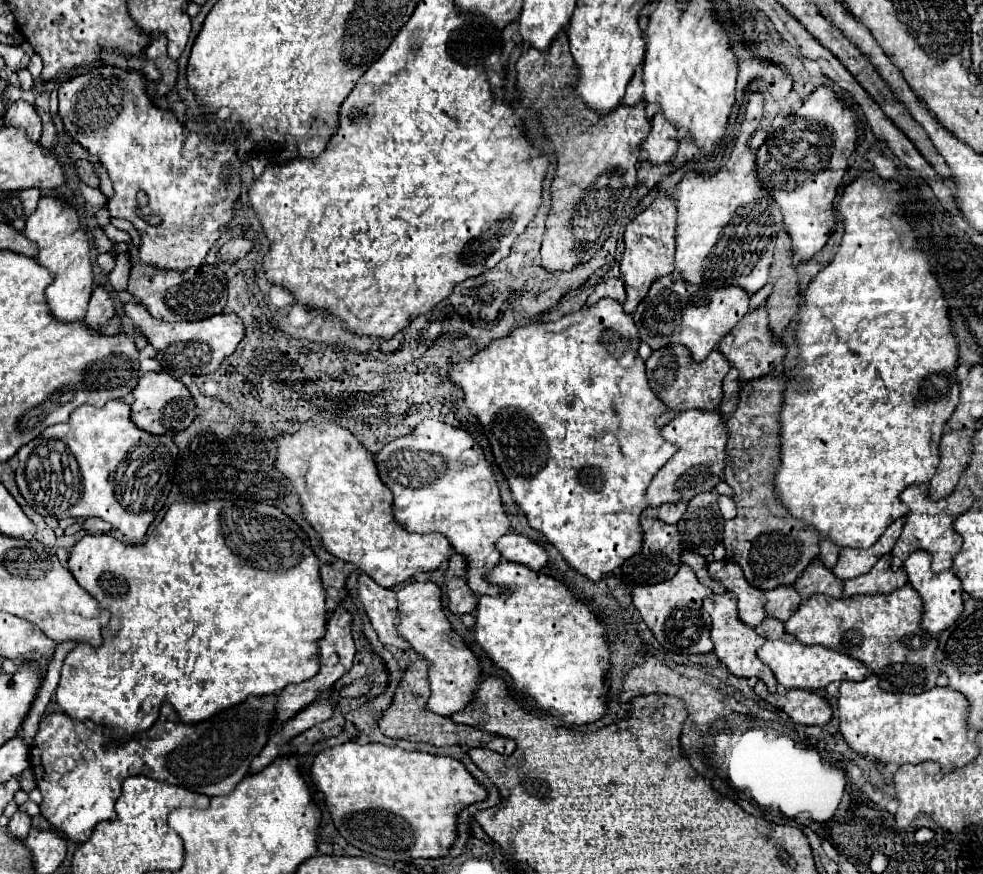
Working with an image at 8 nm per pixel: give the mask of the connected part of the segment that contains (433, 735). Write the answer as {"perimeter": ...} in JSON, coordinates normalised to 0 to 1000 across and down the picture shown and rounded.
{"perimeter":[[[430,754],[420,756],[418,761],[414,761],[398,807],[390,814],[388,823],[386,823],[386,834],[390,841],[400,843],[400,846],[414,846],[414,848],[432,848],[432,850],[440,850],[445,855],[453,855],[453,852],[467,852],[467,855],[493,855],[499,859],[506,859],[510,864],[520,864],[524,859],[524,850],[516,843],[508,843],[508,841],[497,841],[489,834],[483,832],[475,832],[475,830],[465,830],[461,825],[457,825],[457,820],[449,820],[443,816],[436,816],[432,811],[432,802],[436,800],[436,784],[434,784],[434,765],[436,759]]]}

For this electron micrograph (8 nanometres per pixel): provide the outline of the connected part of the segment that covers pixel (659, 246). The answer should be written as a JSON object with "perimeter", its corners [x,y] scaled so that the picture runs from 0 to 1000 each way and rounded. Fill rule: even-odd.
{"perimeter":[[[670,223],[654,244],[650,244],[636,262],[636,289],[632,296],[632,319],[636,322],[638,342],[634,347],[636,358],[644,358],[650,344],[658,338],[662,324],[668,317],[685,312],[685,280],[687,280],[689,241],[683,225]]]}

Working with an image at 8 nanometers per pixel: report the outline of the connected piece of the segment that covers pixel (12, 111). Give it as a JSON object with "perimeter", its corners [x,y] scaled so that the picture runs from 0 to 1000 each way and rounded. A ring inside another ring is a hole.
{"perimeter":[[[17,116],[17,118],[13,118],[7,125],[7,129],[5,129],[5,145],[21,145],[21,148],[25,148],[30,161],[40,164],[42,136],[40,136],[36,122],[25,118],[25,116]]]}

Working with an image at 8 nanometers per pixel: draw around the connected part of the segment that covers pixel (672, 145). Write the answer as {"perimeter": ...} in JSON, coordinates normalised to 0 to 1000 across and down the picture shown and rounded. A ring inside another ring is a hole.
{"perimeter":[[[666,129],[666,134],[662,136],[662,150],[658,159],[652,164],[652,173],[660,173],[658,186],[662,189],[681,186],[689,173],[687,157],[689,148],[685,148],[685,143],[681,143],[677,134],[672,134],[672,129]]]}

